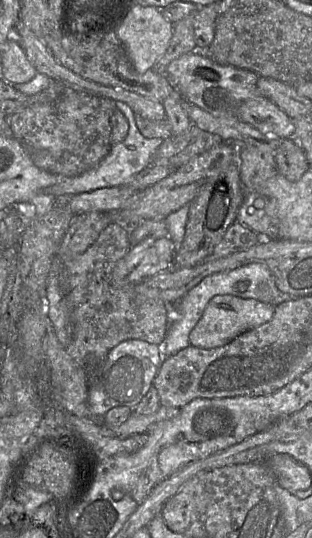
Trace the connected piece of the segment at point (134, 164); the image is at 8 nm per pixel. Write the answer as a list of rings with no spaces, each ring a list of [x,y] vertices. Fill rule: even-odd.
[[[117,101],[115,104],[116,108],[124,114],[129,123],[125,138],[121,142],[112,145],[110,153],[97,166],[75,177],[60,177],[56,184],[44,190],[45,193],[57,198],[60,196],[74,196],[102,188],[122,186],[132,176],[141,172],[151,163],[163,139],[145,138],[136,125],[133,110],[121,101]]]

